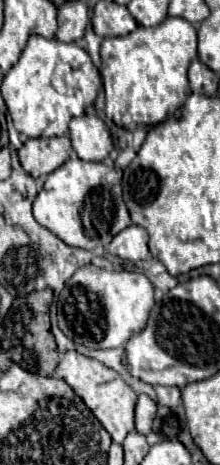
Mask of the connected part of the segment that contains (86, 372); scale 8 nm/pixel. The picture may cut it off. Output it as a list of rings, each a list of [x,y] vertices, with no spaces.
[[[67,351],[67,353],[63,353],[63,357],[55,369],[55,377],[67,381],[67,385],[79,397],[83,397],[85,405],[99,419],[99,423],[107,429],[107,433],[111,435],[111,439],[115,443],[123,443],[127,433],[133,431],[133,411],[135,411],[137,395],[133,389],[129,389],[127,383],[121,385],[121,389],[117,389],[117,385],[113,385],[113,381],[121,381],[119,373],[113,373],[113,369],[105,369],[105,365],[101,365],[99,361],[93,361],[91,357],[85,357],[77,351]]]

